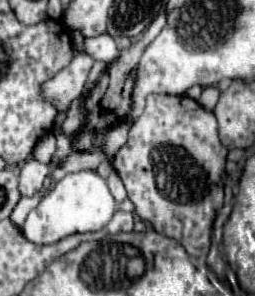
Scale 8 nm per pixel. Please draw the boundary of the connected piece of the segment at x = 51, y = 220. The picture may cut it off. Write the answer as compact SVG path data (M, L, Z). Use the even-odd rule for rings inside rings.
M91 171L67 173L49 193L43 195L39 205L27 215L21 231L31 243L49 245L75 233L99 231L109 223L113 213L115 213L115 199L111 197L103 177Z

